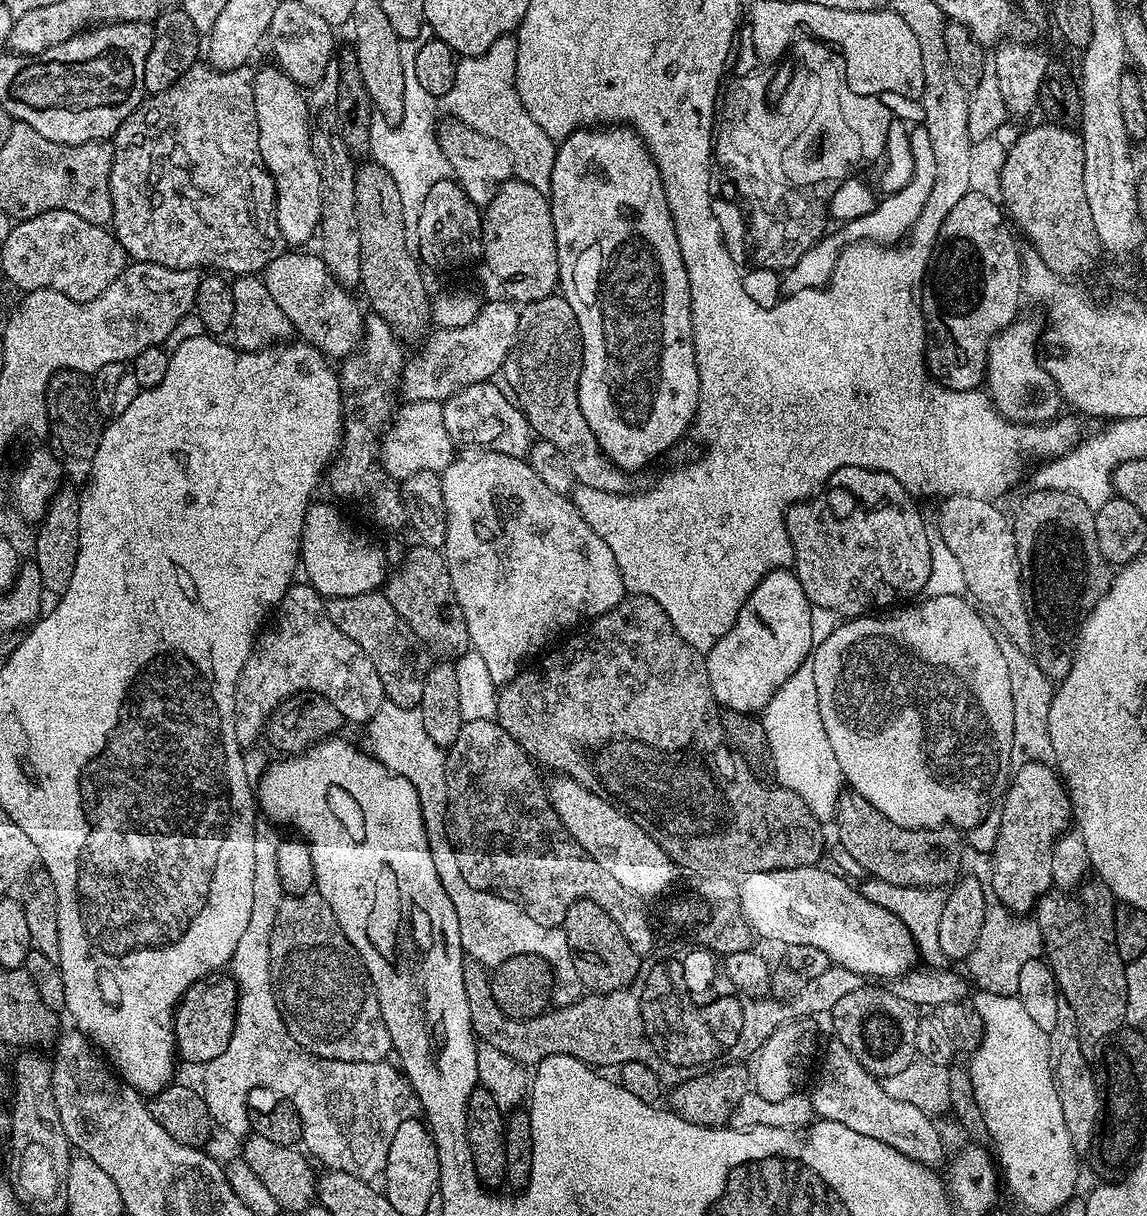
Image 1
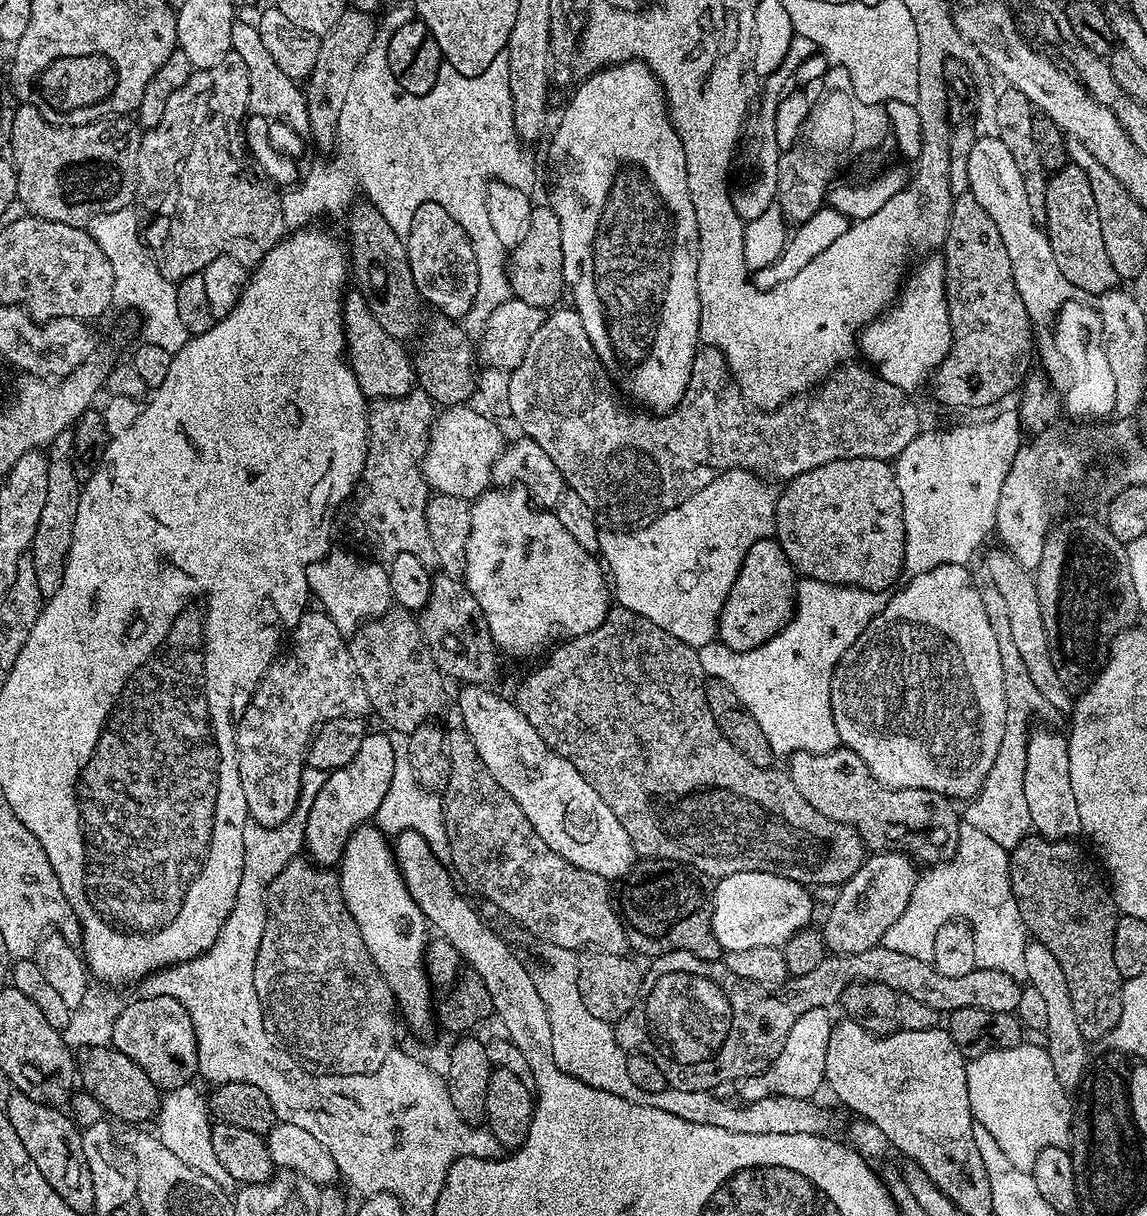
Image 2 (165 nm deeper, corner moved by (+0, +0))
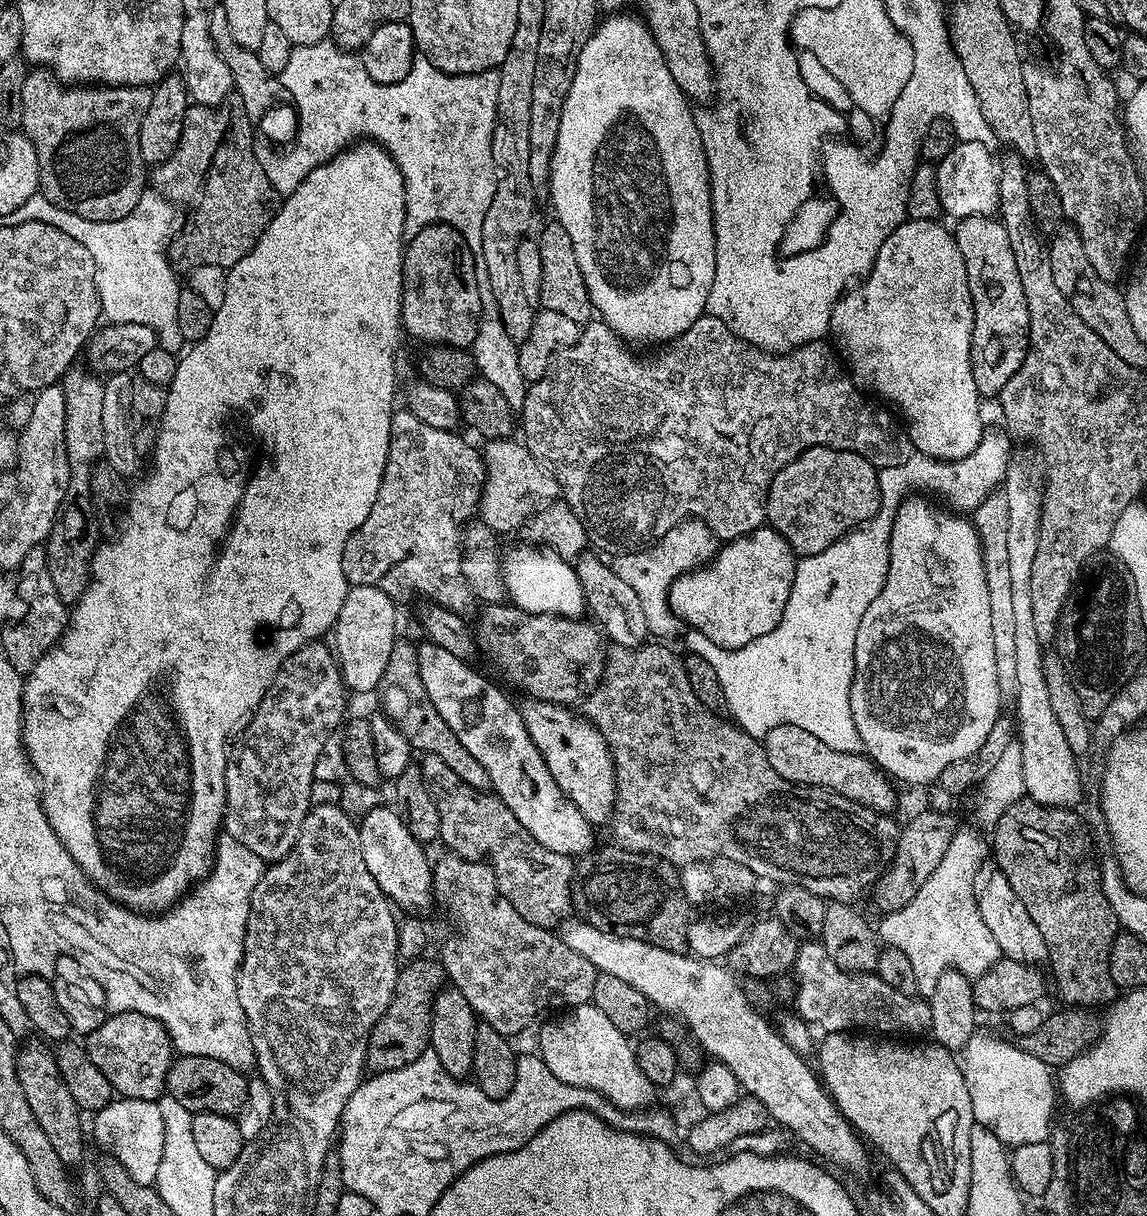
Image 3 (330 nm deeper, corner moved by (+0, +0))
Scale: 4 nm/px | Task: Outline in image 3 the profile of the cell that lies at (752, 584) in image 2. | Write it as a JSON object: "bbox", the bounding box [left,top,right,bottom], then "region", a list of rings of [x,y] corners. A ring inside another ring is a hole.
{"bbox":[668,526,797,648],"region":[[[771,526],[758,527],[750,534],[727,541],[709,563],[678,577],[668,591],[668,605],[691,631],[706,634],[714,646],[741,648],[754,642],[754,638],[762,638],[762,634],[770,634],[770,630],[782,622],[797,559],[782,534]]]}

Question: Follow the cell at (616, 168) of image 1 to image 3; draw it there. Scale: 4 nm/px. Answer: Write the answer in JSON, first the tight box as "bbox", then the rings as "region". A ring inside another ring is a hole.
{"bbox":[546,14,716,346],"region":[[[624,14],[605,15],[608,17],[605,20],[603,17],[597,23],[592,37],[586,42],[586,46],[582,46],[582,54],[578,54],[574,82],[570,82],[570,94],[566,94],[566,106],[562,106],[562,122],[558,126],[558,142],[546,192],[547,195],[552,195],[552,208],[556,211],[555,223],[566,226],[566,234],[570,234],[570,242],[574,242],[574,256],[578,258],[578,266],[582,269],[582,278],[586,282],[590,302],[599,319],[608,324],[610,330],[617,332],[625,342],[660,346],[690,330],[696,319],[705,315],[708,307],[710,286],[714,286],[716,269],[712,187],[708,177],[706,150],[702,146],[702,134],[698,134],[693,105],[678,86],[678,82],[674,82],[674,74],[670,74],[670,66],[647,23],[639,15],[620,15]]]}

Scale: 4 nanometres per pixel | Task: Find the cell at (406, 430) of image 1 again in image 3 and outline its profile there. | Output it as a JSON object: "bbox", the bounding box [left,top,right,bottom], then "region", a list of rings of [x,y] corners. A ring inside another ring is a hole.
{"bbox":[479,439,561,534],"region":[[[519,439],[488,440],[482,448],[484,488],[480,492],[479,519],[498,534],[523,529],[528,521],[561,495],[555,476],[530,454]]]}

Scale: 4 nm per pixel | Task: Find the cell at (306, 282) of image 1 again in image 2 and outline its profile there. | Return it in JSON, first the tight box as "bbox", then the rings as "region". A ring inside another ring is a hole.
{"bbox":[344,290,416,400],"region":[[[352,290],[344,297],[344,347],[346,359],[352,372],[358,378],[362,394],[369,400],[398,398],[413,391],[416,384],[416,370],[412,366],[412,356],[401,341],[382,330],[366,306],[366,298],[358,290]]]}

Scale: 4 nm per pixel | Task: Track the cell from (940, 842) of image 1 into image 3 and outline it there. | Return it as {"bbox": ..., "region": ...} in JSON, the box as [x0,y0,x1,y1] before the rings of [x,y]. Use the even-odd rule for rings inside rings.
{"bbox":[762,724,896,814],"region":[[[789,724],[774,726],[774,730],[762,737],[762,743],[766,758],[770,758],[770,766],[778,770],[783,780],[795,785],[807,784],[809,788],[827,788],[829,792],[842,794],[875,812],[888,814],[893,811],[891,808],[896,804],[893,781],[867,755],[834,750],[826,746],[826,742],[818,742],[814,734]]]}

